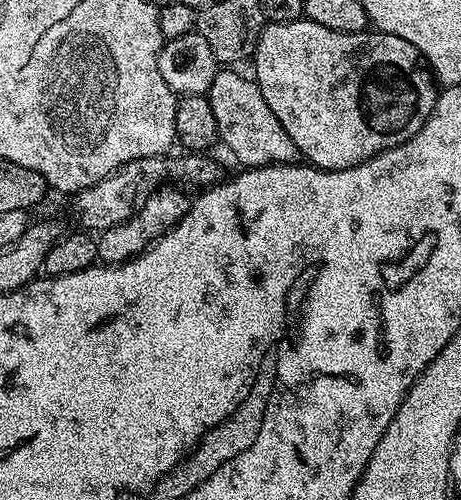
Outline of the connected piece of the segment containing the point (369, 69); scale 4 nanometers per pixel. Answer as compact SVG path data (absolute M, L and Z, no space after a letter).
M304 17L290 23L269 23L265 26L261 30L257 49L251 56L252 63L254 71L252 74L255 76L258 89L263 93L263 101L267 101L267 105L271 105L271 113L275 113L275 117L279 117L279 125L283 125L283 129L287 129L287 137L291 137L291 141L295 141L298 152L302 156L306 155L309 158L306 160L322 171L342 171L375 157L381 151L403 145L403 141L415 137L415 133L419 133L419 129L423 129L439 94L439 87L435 82L433 72L429 70L425 60L415 49L415 45L411 45L403 37L395 37L391 33L383 33L376 29L366 29L359 33L339 33L335 29L327 29L327 25L319 25Z

